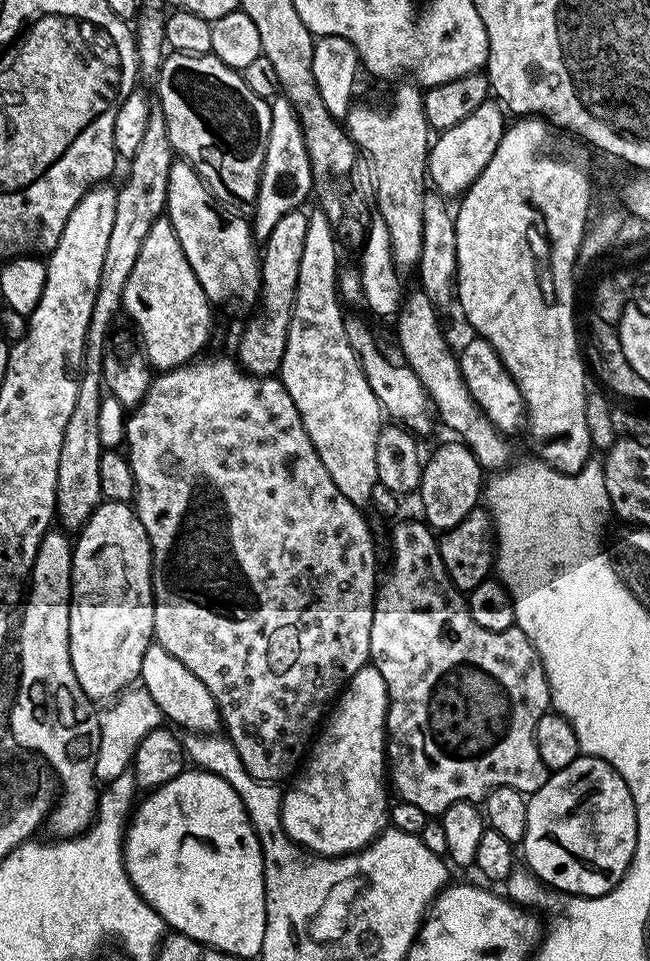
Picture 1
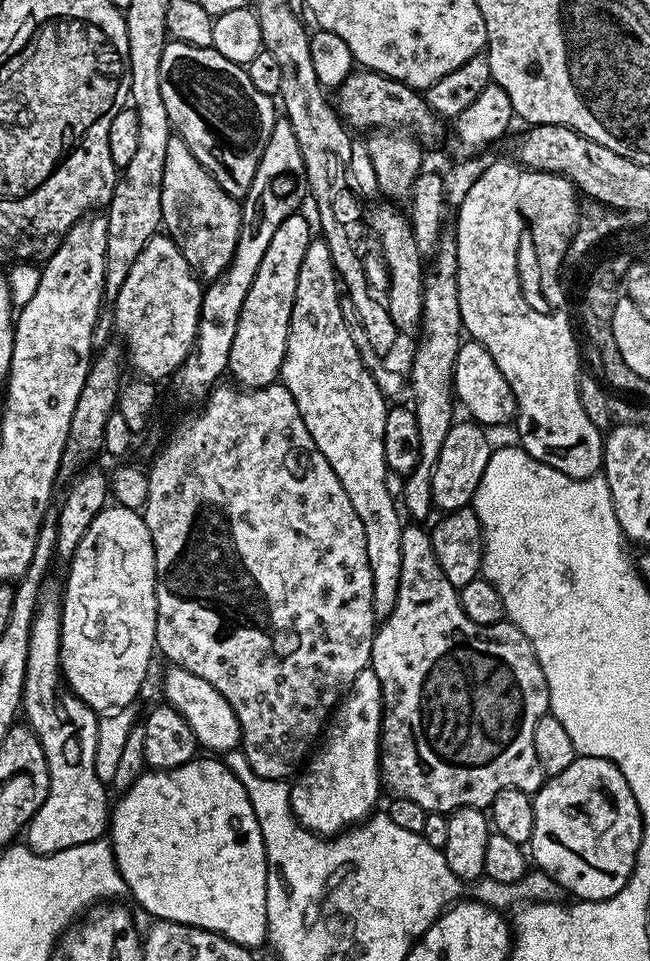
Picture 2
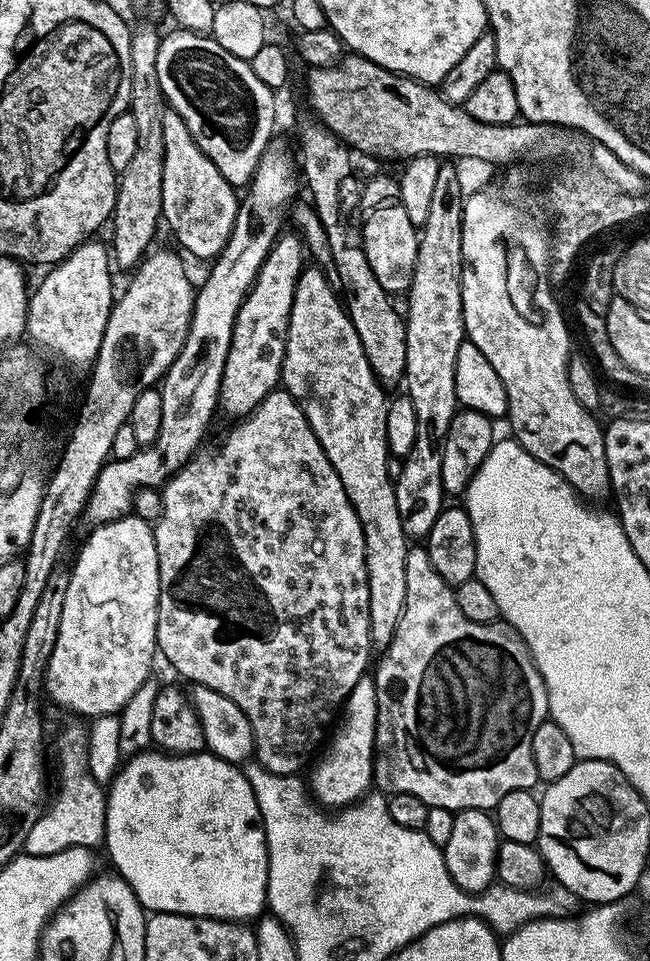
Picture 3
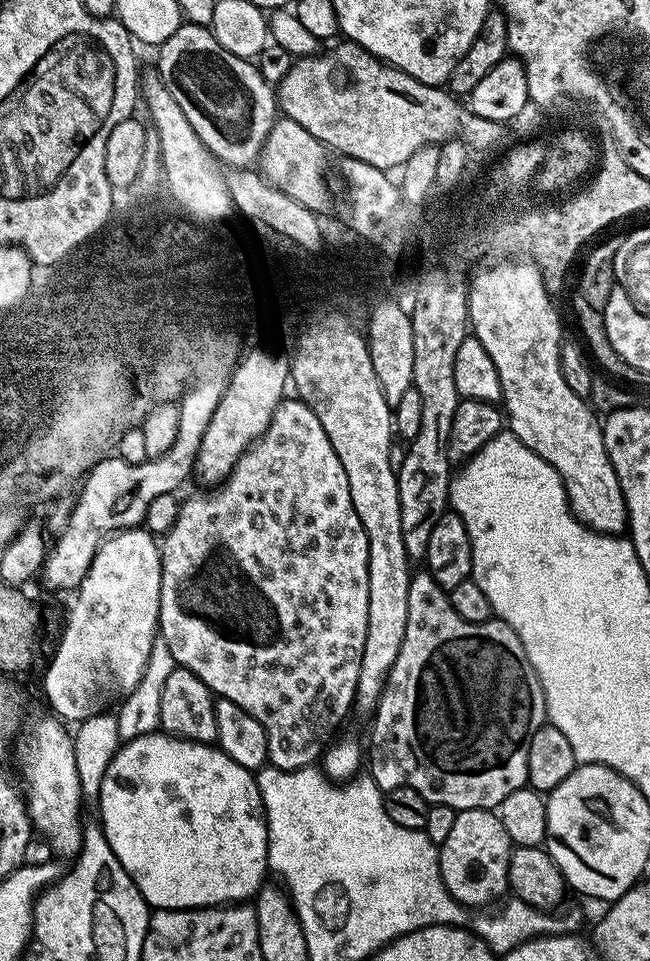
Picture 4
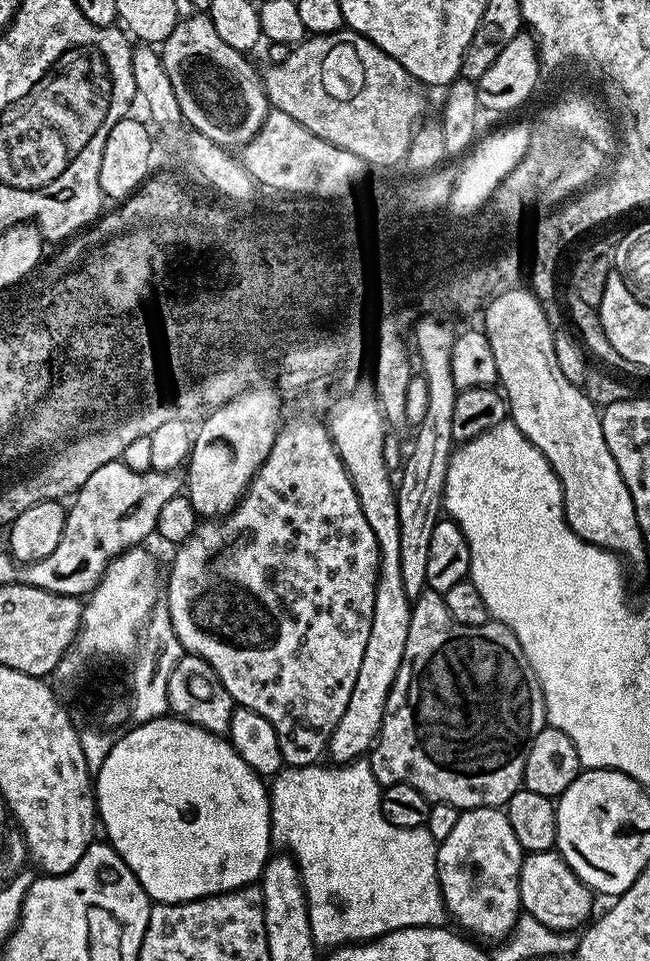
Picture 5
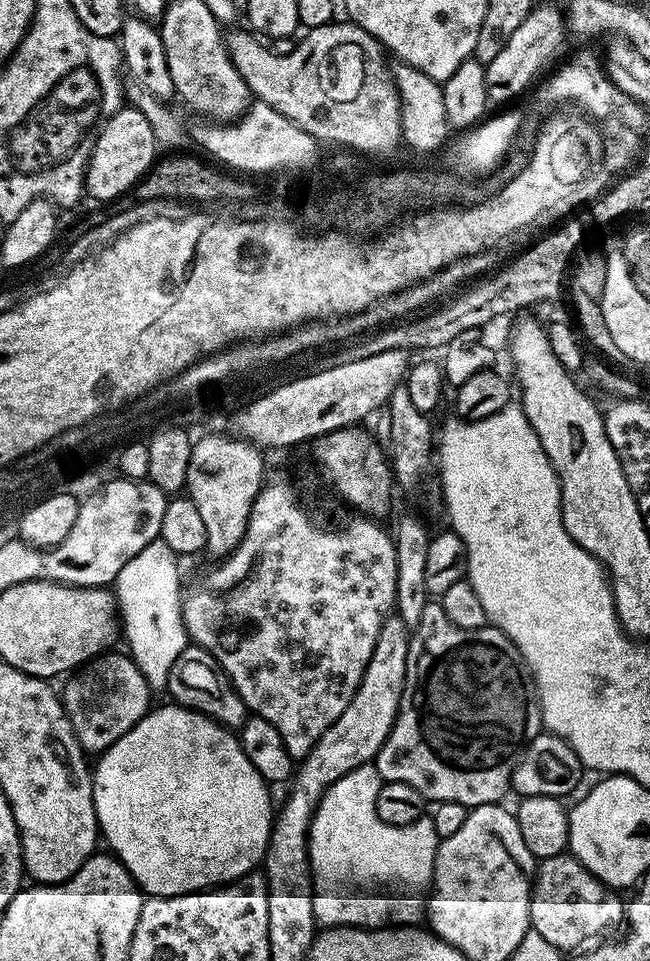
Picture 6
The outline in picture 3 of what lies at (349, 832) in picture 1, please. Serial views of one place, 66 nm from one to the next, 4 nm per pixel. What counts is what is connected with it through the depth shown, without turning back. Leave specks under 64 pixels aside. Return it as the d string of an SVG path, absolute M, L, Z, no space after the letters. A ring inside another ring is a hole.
M371 675L363 676L354 690L350 690L338 724L341 728L337 727L331 733L323 749L324 757L322 752L315 761L316 769L310 779L311 795L328 810L339 810L363 800L374 784L372 761L376 750L376 682Z

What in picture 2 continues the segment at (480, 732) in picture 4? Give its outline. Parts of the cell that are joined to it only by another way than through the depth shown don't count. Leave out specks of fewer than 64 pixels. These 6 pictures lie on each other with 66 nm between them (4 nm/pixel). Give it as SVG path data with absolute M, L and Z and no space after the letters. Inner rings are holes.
M408 522L402 530L402 578L398 582L398 602L394 602L394 610L379 621L376 637L372 640L372 658L370 667L378 674L378 682L382 690L384 715L380 717L380 779L383 787L392 791L393 797L410 798L410 802L418 802L429 812L451 814L458 808L487 809L495 796L507 788L517 788L529 794L539 792L546 783L542 766L538 762L538 754L534 754L534 726L538 726L538 718L549 711L548 683L542 674L542 666L522 630L510 622L478 626L478 622L470 622L466 618L466 610L462 610L460 593L442 574L438 566L438 558L434 558L432 534L427 527L419 523Z

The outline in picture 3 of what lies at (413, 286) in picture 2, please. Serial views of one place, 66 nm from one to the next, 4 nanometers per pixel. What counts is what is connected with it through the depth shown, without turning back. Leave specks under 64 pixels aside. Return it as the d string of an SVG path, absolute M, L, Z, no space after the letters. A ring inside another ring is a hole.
M369 179L366 186L368 200L372 200L372 204L368 204L363 210L366 218L364 225L359 225L358 228L366 262L370 262L370 270L374 270L374 278L378 278L378 286L382 286L382 290L386 290L389 294L407 293L415 272L415 263L418 262L420 244L418 225L410 222L409 216L406 215L406 206L402 206L400 200L392 203L392 200L388 200L388 196L380 196L380 192L388 188L388 184L380 184L380 188L376 188L376 184Z

